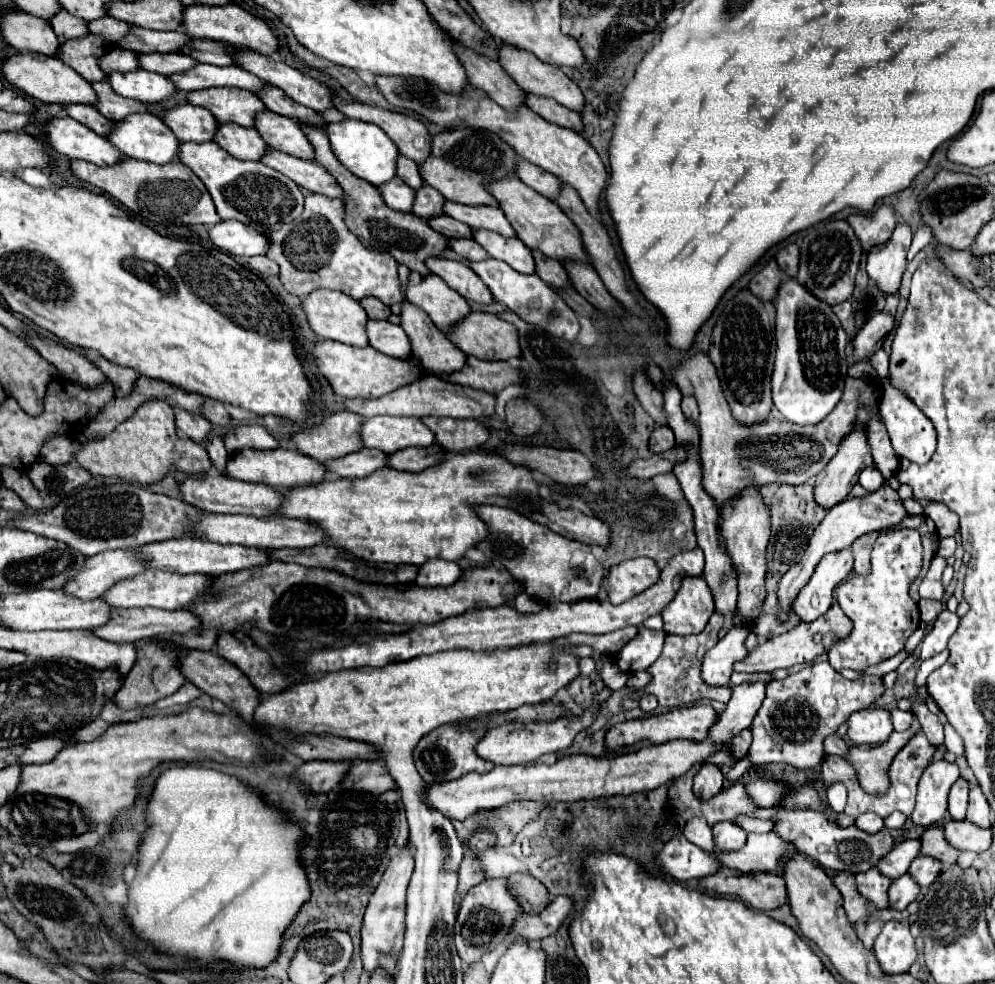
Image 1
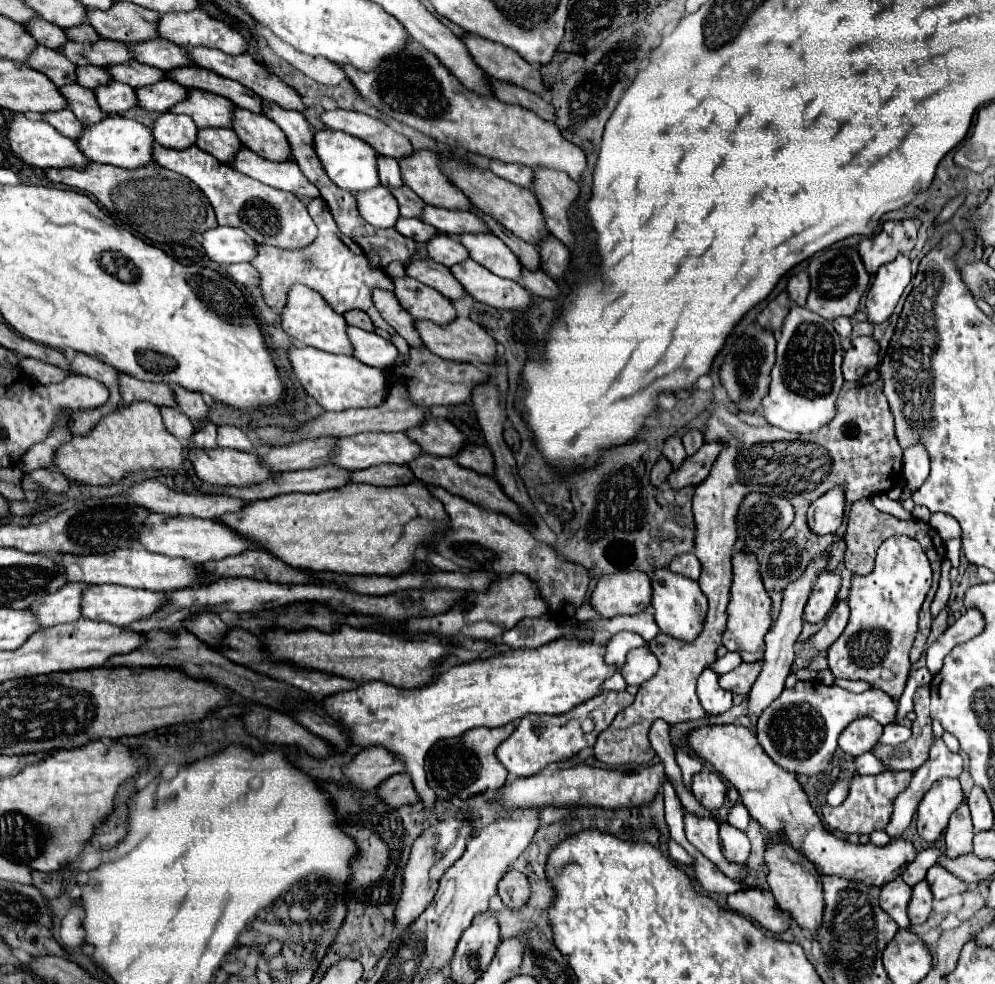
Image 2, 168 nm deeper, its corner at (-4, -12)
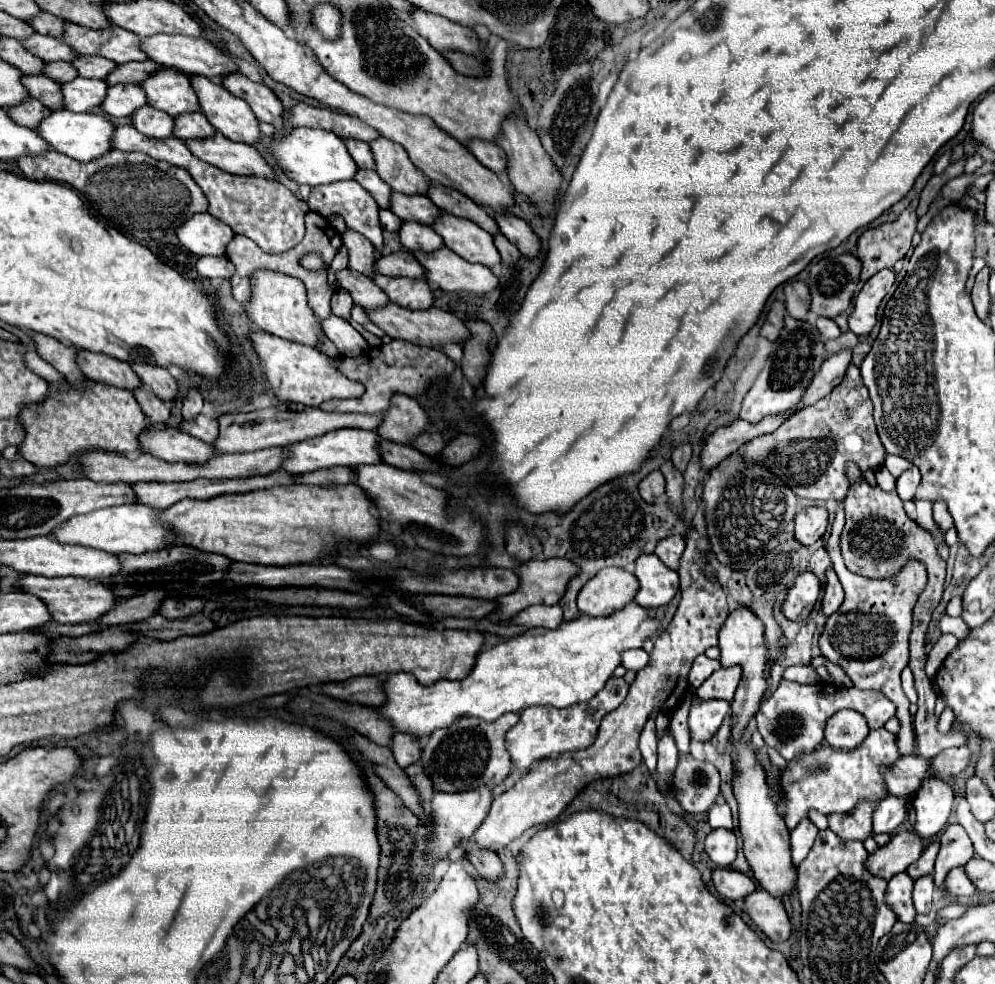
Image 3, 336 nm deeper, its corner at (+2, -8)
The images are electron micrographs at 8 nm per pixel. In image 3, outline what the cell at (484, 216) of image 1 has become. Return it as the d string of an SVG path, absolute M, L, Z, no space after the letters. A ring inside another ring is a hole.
M392 192L390 212L394 212L400 220L416 220L420 224L430 226L440 210L434 206L434 202L430 202L430 198L422 194L408 196L400 192Z

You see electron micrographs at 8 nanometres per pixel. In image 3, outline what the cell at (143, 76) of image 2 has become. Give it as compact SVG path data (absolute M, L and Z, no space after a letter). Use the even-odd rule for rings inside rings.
M76 56L72 66L78 70L78 76L82 78L106 78L116 68L114 62L102 56L86 56L86 58Z

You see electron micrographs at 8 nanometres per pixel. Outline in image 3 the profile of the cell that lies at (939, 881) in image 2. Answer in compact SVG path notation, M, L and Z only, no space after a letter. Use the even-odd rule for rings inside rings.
M954 868L950 870L948 878L946 878L946 888L952 896L962 898L962 896L972 896L976 894L976 888L972 886L970 878L966 878L966 872L962 868Z

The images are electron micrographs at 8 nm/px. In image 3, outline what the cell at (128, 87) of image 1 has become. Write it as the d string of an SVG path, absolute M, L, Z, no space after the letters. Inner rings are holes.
M74 78L74 82L64 82L62 86L62 98L64 98L64 110L70 112L90 112L92 108L100 106L100 102L106 96L108 84L96 78Z

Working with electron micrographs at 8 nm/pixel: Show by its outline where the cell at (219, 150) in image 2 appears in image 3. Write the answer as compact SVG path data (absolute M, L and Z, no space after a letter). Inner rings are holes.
M194 112L194 114L180 114L178 118L174 118L174 136L182 138L182 140L190 140L190 138L208 138L212 136L216 130L214 126L206 120L206 116L202 112Z

